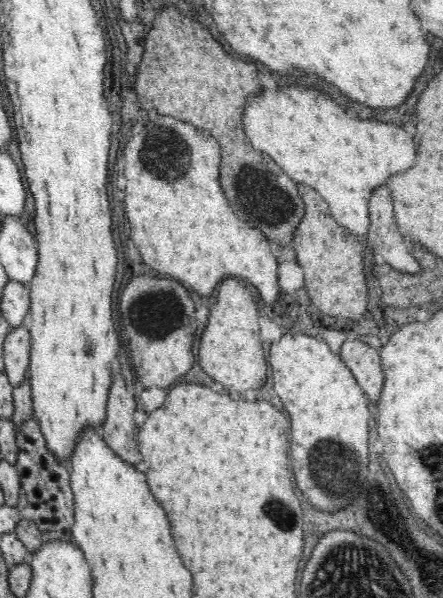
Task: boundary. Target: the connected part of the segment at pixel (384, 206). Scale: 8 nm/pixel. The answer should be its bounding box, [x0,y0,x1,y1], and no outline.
[366,187,421,275]

